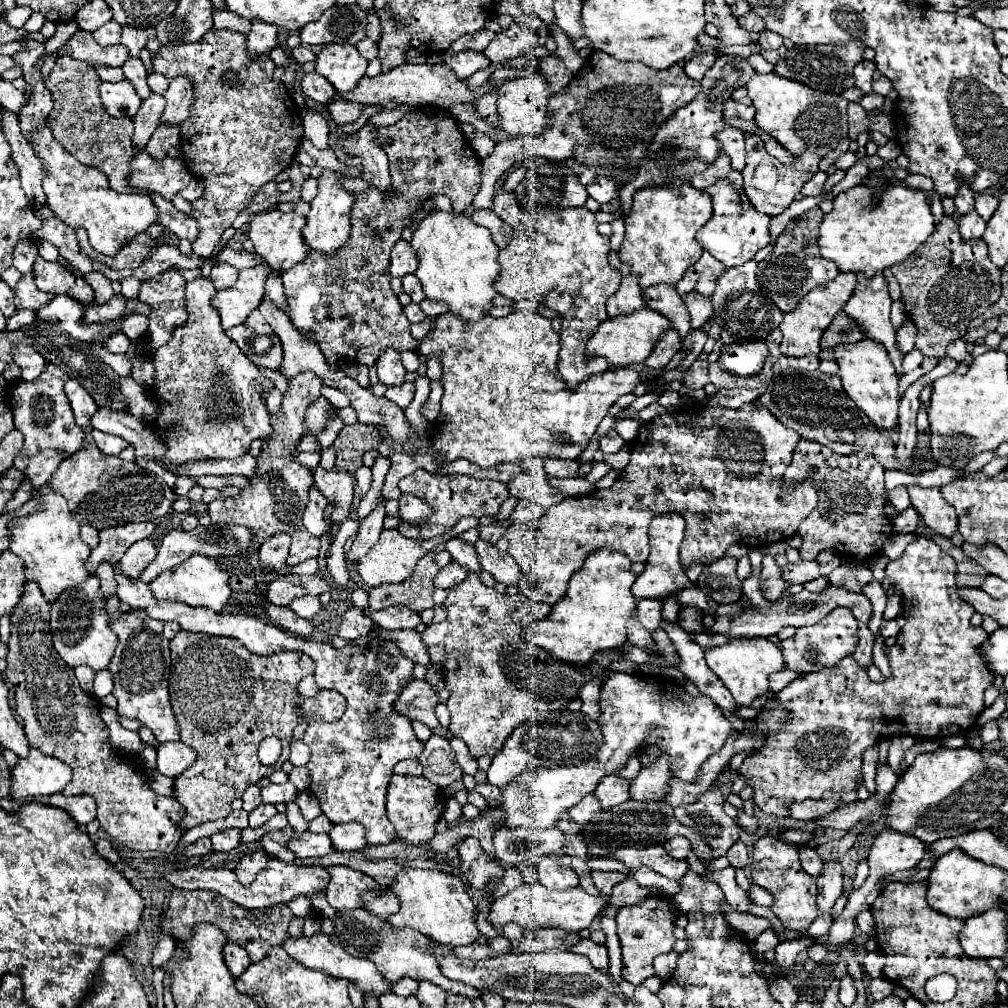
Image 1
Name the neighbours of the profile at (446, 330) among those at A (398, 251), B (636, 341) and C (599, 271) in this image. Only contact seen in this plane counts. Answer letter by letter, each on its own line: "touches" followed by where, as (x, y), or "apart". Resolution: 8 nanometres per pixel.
A: apart
B: touches (621, 366)
C: touches (560, 373)

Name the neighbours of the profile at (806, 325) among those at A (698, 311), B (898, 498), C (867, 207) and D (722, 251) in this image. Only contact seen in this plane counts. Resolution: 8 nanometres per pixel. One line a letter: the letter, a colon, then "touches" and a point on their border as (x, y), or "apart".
A: apart
B: apart
C: touches (847, 271)
D: apart

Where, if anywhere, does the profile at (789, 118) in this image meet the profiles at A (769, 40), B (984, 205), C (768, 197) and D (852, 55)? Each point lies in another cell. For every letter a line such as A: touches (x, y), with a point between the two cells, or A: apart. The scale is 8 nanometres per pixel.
A: apart
B: apart
C: touches (810, 153)
D: touches (805, 85)

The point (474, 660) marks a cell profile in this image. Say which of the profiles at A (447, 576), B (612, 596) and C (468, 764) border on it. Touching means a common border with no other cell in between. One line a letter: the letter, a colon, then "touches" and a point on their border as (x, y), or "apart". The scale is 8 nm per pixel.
A: touches (459, 582)
B: touches (545, 650)
C: touches (466, 746)

